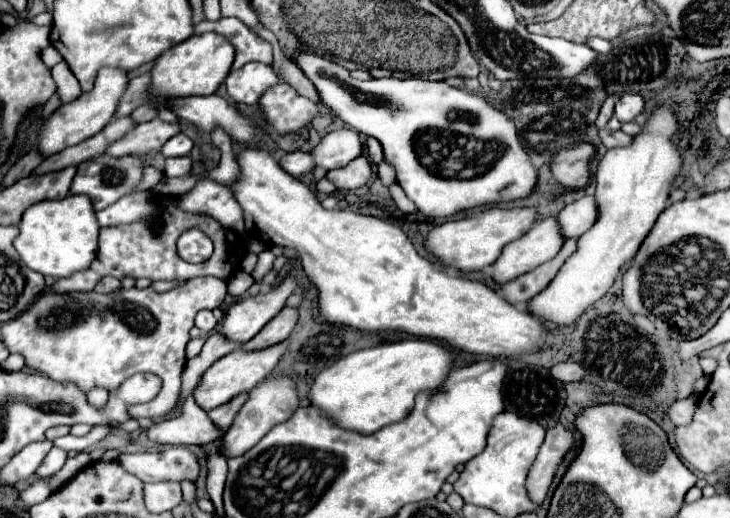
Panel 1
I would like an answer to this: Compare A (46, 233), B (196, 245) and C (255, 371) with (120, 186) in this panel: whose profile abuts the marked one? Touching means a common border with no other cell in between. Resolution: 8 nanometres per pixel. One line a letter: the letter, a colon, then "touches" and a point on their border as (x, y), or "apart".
A: touches (87, 197)
B: apart
C: apart

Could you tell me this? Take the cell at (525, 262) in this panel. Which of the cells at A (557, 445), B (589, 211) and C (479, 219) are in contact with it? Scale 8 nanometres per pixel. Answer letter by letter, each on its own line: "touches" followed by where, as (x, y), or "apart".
A: apart
B: touches (560, 225)
C: touches (512, 241)

